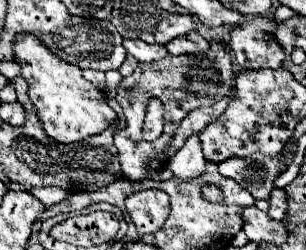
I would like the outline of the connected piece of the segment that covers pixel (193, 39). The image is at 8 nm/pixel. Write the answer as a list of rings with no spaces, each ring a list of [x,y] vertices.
[[[190,32],[190,36],[178,36],[166,44],[168,52],[178,56],[178,54],[194,54],[194,52],[208,52],[210,44],[198,34]]]

